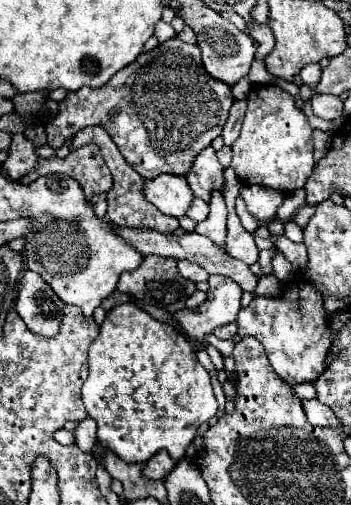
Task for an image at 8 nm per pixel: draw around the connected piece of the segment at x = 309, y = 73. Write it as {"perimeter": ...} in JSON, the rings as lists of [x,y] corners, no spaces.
{"perimeter":[[[317,63],[307,65],[307,67],[303,67],[303,69],[299,71],[299,77],[301,77],[301,81],[303,81],[309,89],[313,89],[313,87],[319,83],[319,77],[321,77],[321,67],[319,67]]]}

